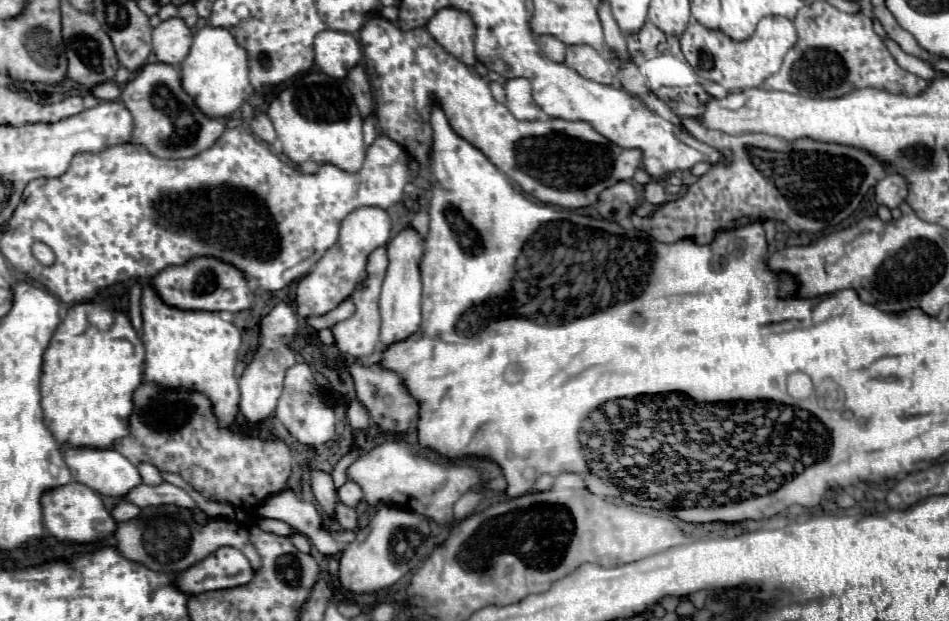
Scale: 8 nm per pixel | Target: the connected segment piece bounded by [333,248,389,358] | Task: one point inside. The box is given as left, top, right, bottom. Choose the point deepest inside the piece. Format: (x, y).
(359, 336)

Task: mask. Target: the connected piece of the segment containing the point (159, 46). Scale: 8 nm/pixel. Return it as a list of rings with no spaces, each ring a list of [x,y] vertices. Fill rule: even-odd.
[[[181,18],[165,20],[153,28],[153,54],[161,64],[181,64],[189,54],[193,30]]]

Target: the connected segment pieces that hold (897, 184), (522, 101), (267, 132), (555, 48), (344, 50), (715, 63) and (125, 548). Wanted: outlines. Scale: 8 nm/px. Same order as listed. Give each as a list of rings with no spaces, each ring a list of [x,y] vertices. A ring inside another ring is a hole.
[[[887,174],[875,186],[875,202],[879,206],[887,206],[889,210],[899,208],[899,204],[903,202],[905,196],[907,196],[907,184],[897,174]]]
[[[513,78],[505,82],[505,94],[507,102],[505,106],[517,120],[537,120],[539,106],[531,98],[531,84],[525,78]]]
[[[259,112],[259,114],[255,114],[249,126],[251,126],[253,134],[255,134],[255,136],[259,136],[263,142],[267,142],[267,144],[273,144],[273,142],[277,140],[275,128],[273,128],[273,124],[271,124],[271,120],[269,120],[269,116],[267,116],[265,112]]]
[[[541,36],[539,40],[541,40],[541,50],[549,60],[553,60],[553,62],[565,60],[565,44],[563,42],[559,42],[553,36]]]
[[[319,32],[315,36],[315,66],[337,80],[345,80],[349,70],[361,64],[361,46],[345,32]]]
[[[767,16],[757,24],[755,34],[749,40],[735,42],[727,38],[723,32],[707,30],[697,22],[691,22],[681,36],[681,50],[685,60],[693,66],[693,70],[705,78],[719,82],[729,92],[731,90],[745,90],[745,88],[759,88],[765,78],[775,74],[781,68],[783,56],[789,48],[797,42],[797,30],[793,22],[783,16]]]
[[[171,504],[165,506],[151,506],[143,508],[141,514],[129,522],[121,522],[117,532],[117,550],[139,564],[145,564],[147,568],[153,568],[157,572],[183,572],[191,568],[193,564],[201,562],[221,546],[233,546],[241,550],[253,568],[259,568],[261,560],[257,550],[253,548],[249,540],[249,532],[241,522],[235,520],[223,520],[223,518],[211,518],[205,526],[197,526],[191,518],[189,510],[179,510]]]

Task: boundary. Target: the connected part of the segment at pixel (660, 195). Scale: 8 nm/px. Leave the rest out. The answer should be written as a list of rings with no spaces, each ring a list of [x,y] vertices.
[[[649,182],[647,186],[645,186],[645,200],[647,202],[651,202],[653,206],[661,206],[661,204],[665,204],[667,202],[667,194],[665,194],[665,188],[663,188],[663,184],[659,184],[659,182]]]

